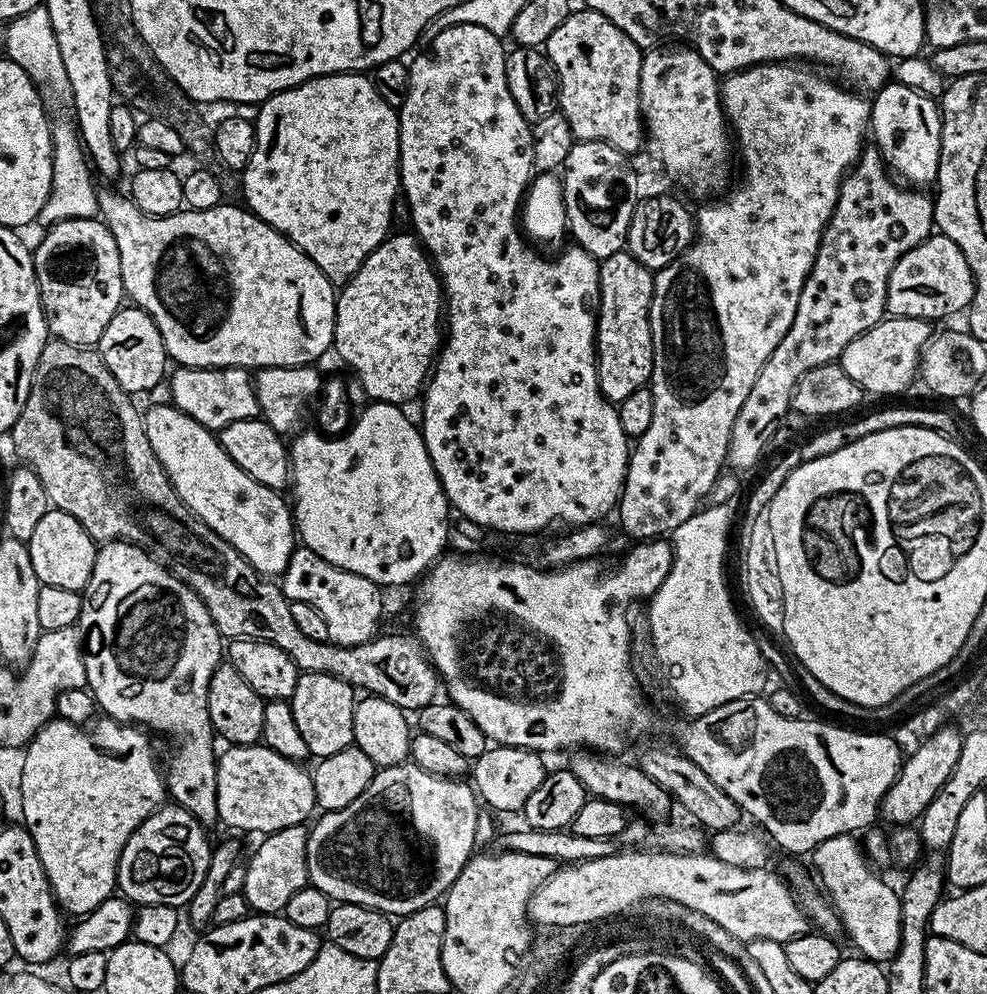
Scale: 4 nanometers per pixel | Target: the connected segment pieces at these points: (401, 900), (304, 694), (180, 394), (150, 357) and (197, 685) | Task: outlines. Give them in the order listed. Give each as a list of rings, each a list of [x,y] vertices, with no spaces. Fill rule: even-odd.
[[[411,762],[379,769],[372,777],[370,786],[366,786],[366,790],[362,790],[362,794],[358,794],[358,798],[354,798],[354,802],[350,802],[350,806],[337,812],[324,812],[321,820],[316,825],[311,825],[306,846],[308,878],[311,887],[322,890],[322,894],[326,894],[333,902],[361,904],[367,908],[377,908],[378,911],[392,918],[408,916],[414,910],[422,910],[422,906],[437,903],[452,887],[454,881],[459,878],[460,871],[468,865],[468,861],[474,855],[472,847],[476,844],[476,804],[478,805],[478,796],[473,785],[463,779],[435,776]]]
[[[305,672],[297,675],[290,703],[294,710],[294,722],[298,725],[298,731],[302,733],[302,738],[313,757],[323,758],[330,754],[338,754],[338,750],[353,743],[357,699],[352,685],[330,674]]]
[[[177,367],[170,376],[171,403],[185,412],[203,428],[219,430],[240,419],[251,419],[259,413],[253,377],[246,368],[185,368]]]
[[[120,307],[114,318],[106,322],[106,330],[102,330],[98,351],[106,370],[114,374],[118,386],[122,386],[122,390],[129,394],[137,394],[136,392],[147,394],[152,387],[162,383],[170,368],[168,351],[162,342],[162,334],[158,334],[154,318],[150,318],[150,314],[146,314],[144,308]]]
[[[110,540],[99,545],[94,570],[90,574],[90,582],[83,590],[78,631],[82,637],[84,650],[84,665],[86,666],[86,678],[88,679],[86,687],[96,700],[99,711],[105,717],[119,720],[121,724],[143,726],[153,733],[155,733],[154,731],[165,732],[166,735],[172,736],[173,742],[176,743],[176,749],[173,750],[172,757],[168,760],[168,768],[166,764],[167,795],[171,799],[173,796],[176,799],[173,801],[179,807],[188,811],[200,824],[211,826],[213,823],[215,825],[220,819],[218,814],[218,786],[216,785],[216,761],[218,756],[215,751],[212,753],[214,733],[210,722],[210,714],[208,713],[208,687],[214,670],[222,662],[222,644],[220,648],[222,637],[219,630],[214,626],[214,622],[210,618],[210,610],[206,610],[202,598],[198,598],[198,594],[194,594],[194,590],[190,590],[190,586],[186,586],[186,582],[182,582],[173,572],[163,568],[144,549],[136,544],[131,544],[128,540]]]

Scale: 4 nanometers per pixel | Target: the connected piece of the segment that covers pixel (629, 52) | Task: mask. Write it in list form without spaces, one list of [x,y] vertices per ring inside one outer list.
[[[576,10],[550,34],[546,55],[556,68],[558,110],[570,124],[576,140],[597,140],[614,146],[619,152],[633,154],[646,144],[644,118],[640,115],[640,71],[644,57],[642,49],[610,18],[591,10]]]

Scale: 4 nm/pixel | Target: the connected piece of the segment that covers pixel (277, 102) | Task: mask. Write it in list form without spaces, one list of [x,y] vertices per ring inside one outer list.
[[[337,72],[335,76],[315,76],[312,80],[308,80],[304,84],[300,84],[296,88],[288,88],[284,92],[274,94],[270,99],[265,100],[263,104],[259,105],[260,113],[254,121],[256,126],[256,145],[254,146],[254,154],[250,158],[250,162],[244,167],[242,173],[242,195],[244,194],[247,207],[254,213],[260,220],[265,220],[274,230],[278,230],[284,235],[285,238],[291,240],[296,247],[300,248],[307,254],[310,259],[316,263],[321,270],[326,274],[326,278],[331,280],[333,285],[342,286],[345,282],[352,277],[352,275],[362,266],[362,262],[373,250],[382,243],[383,240],[389,235],[392,228],[391,222],[391,204],[397,198],[398,193],[401,191],[400,187],[400,118],[397,109],[392,108],[386,102],[382,102],[382,97],[379,96],[378,90],[374,90],[371,79],[367,75],[357,74],[355,72]]]

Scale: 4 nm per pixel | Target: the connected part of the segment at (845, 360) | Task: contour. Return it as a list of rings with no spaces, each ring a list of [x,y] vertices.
[[[888,316],[878,321],[870,330],[858,334],[858,338],[854,338],[854,342],[850,342],[846,350],[842,350],[838,363],[865,393],[896,396],[911,386],[912,379],[917,379],[920,353],[933,335],[933,325],[922,318]]]

